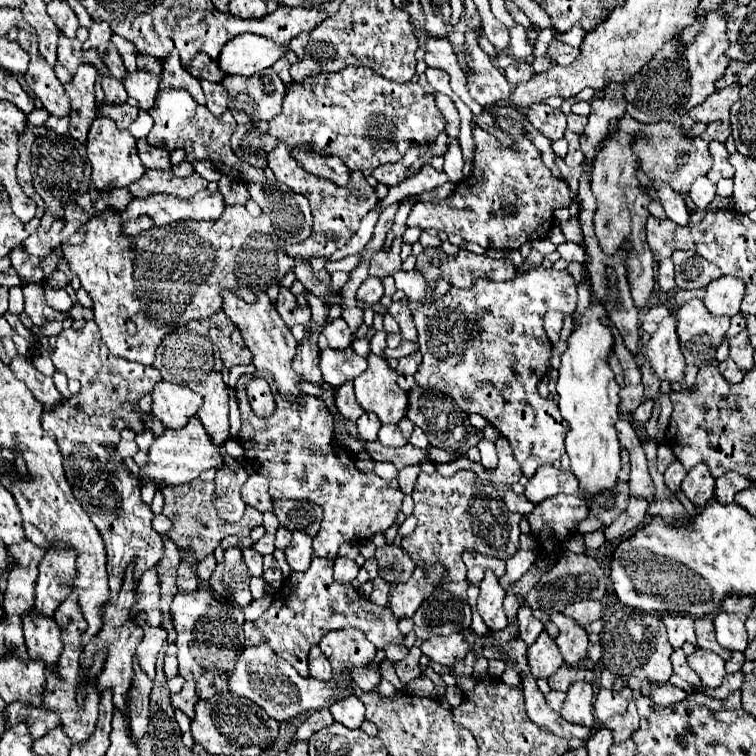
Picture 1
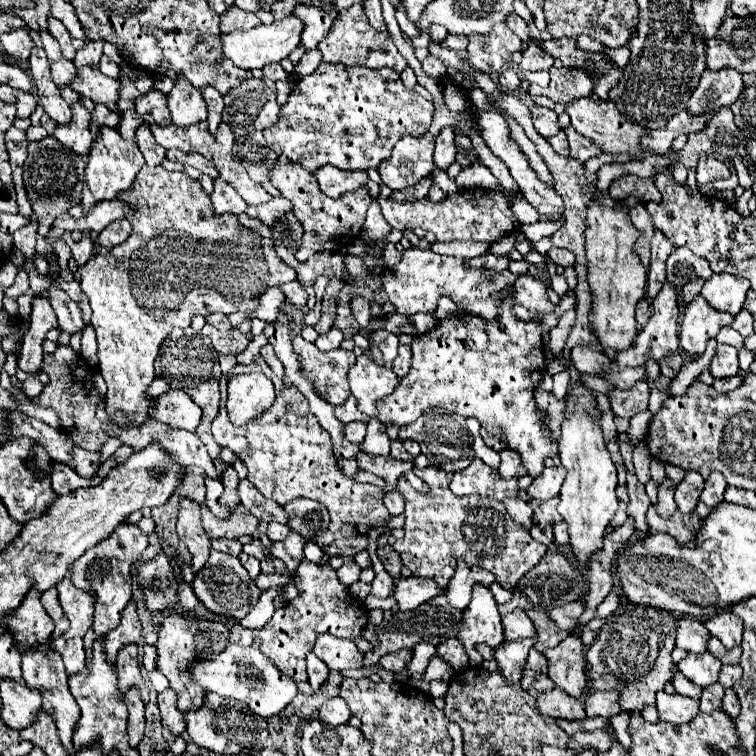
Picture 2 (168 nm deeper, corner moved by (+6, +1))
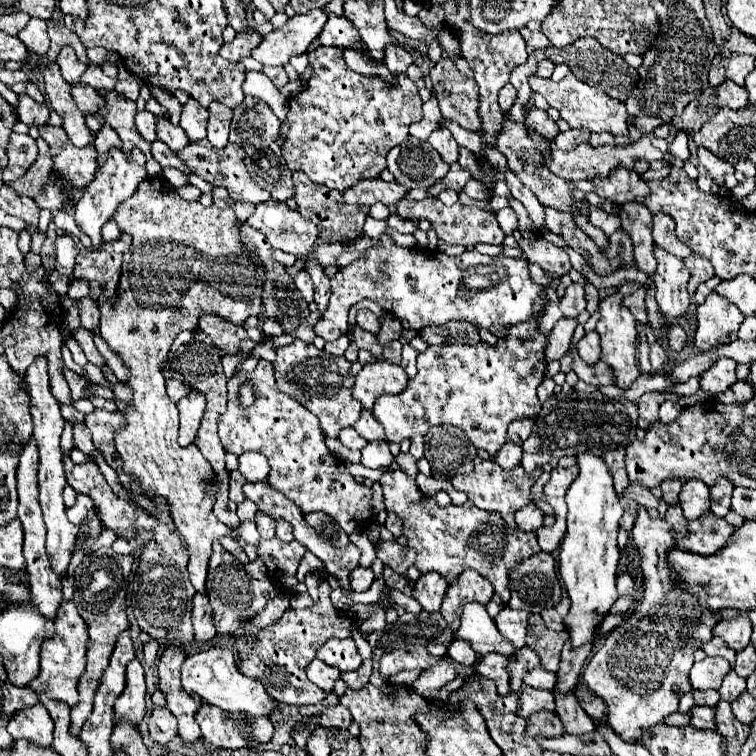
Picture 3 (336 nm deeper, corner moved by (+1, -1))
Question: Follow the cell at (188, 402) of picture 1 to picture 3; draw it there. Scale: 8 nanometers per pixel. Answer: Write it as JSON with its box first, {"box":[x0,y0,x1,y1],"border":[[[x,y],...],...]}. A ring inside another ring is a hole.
{"box":[177,392,205,446],"border":[[[193,392],[185,398],[181,398],[177,408],[179,408],[179,420],[181,420],[179,444],[189,446],[197,438],[199,422],[201,422],[201,416],[205,412],[205,396],[199,392]]]}

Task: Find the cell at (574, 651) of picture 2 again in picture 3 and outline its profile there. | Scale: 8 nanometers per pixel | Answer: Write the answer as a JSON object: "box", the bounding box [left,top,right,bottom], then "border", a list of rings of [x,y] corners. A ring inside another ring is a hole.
{"box":[555,694,595,734],"border":[[[555,694],[555,712],[567,734],[587,734],[595,730],[595,722],[581,710],[575,694]]]}

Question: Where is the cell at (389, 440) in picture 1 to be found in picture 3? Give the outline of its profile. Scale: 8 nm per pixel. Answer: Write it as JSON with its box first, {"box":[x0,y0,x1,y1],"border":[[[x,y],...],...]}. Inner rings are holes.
{"box":[361,442,393,468],"border":[[[369,442],[363,450],[361,450],[363,458],[361,464],[367,468],[387,468],[393,462],[393,456],[389,452],[389,444],[387,442]]]}

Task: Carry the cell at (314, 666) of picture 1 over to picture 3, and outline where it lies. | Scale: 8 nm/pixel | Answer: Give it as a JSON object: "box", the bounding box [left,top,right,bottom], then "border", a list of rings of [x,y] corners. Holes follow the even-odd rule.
{"box":[307,658,341,692],"border":[[[317,658],[307,666],[307,676],[313,684],[317,684],[321,690],[331,692],[335,686],[335,680],[341,676],[339,670],[335,670],[333,666],[327,666],[325,662],[319,662]]]}

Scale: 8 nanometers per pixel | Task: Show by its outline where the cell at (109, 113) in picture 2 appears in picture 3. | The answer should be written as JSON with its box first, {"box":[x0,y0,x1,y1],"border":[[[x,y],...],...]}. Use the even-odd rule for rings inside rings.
{"box":[95,126,121,166],"border":[[[103,126],[99,134],[95,134],[95,150],[97,150],[97,166],[101,166],[111,148],[121,148],[121,138],[111,126]]]}

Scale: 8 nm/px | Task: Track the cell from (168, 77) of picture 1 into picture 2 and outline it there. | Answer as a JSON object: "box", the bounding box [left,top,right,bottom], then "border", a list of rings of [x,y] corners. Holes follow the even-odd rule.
{"box":[168,76,206,128],"border":[[[184,76],[176,78],[174,88],[168,94],[168,108],[172,122],[182,128],[206,120],[206,102],[202,98],[202,92],[194,88]]]}

